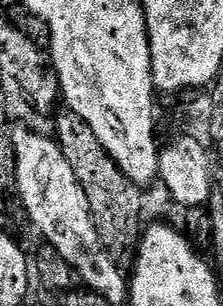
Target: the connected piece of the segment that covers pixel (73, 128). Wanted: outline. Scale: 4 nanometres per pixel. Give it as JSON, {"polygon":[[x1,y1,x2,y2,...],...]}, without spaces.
{"polygon":[[68,111,56,114,55,140,61,146,67,163,71,163,71,171,75,171,79,187,83,187,83,195,87,195,91,219,95,219,95,231,99,231,99,239,107,255,111,255,111,259,118,263,132,262,141,245,141,212,145,209,141,189,133,182,136,180,118,167,103,143,95,139,95,131,91,131,91,127,87,127,87,123,79,119,79,115]]}

